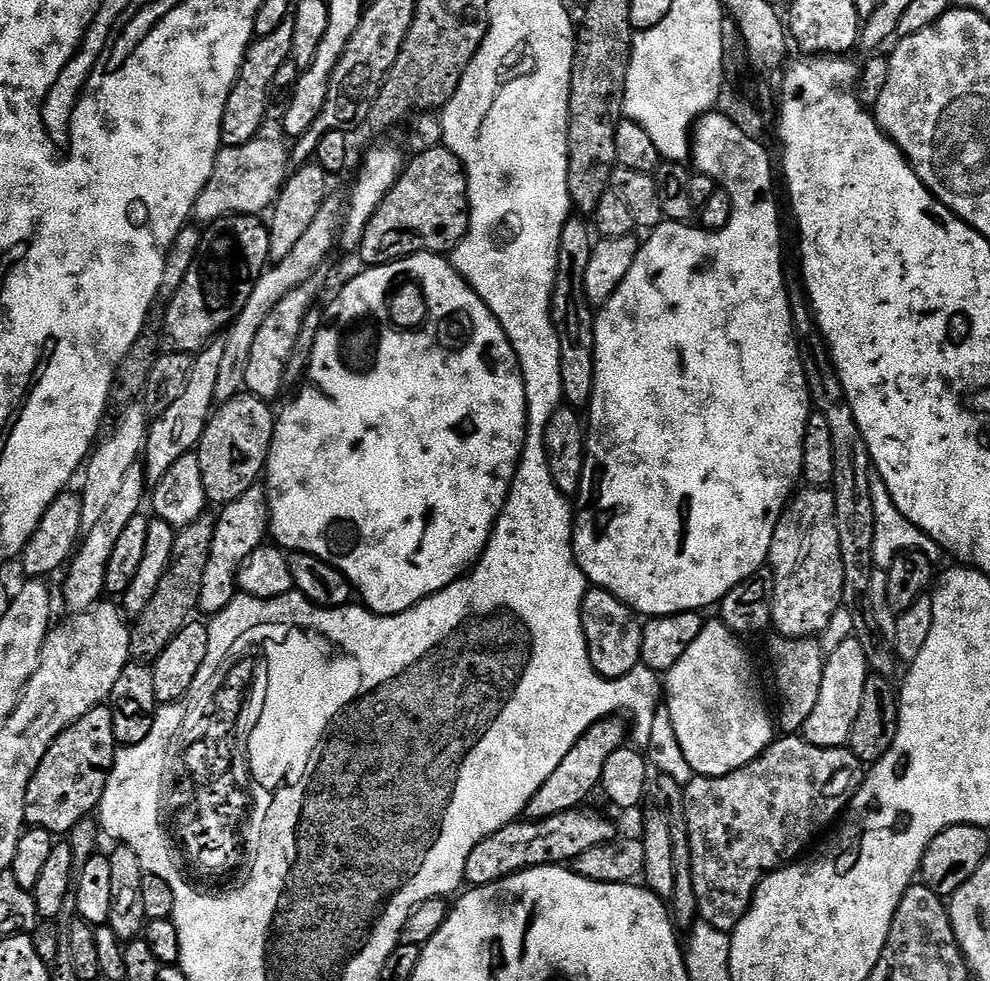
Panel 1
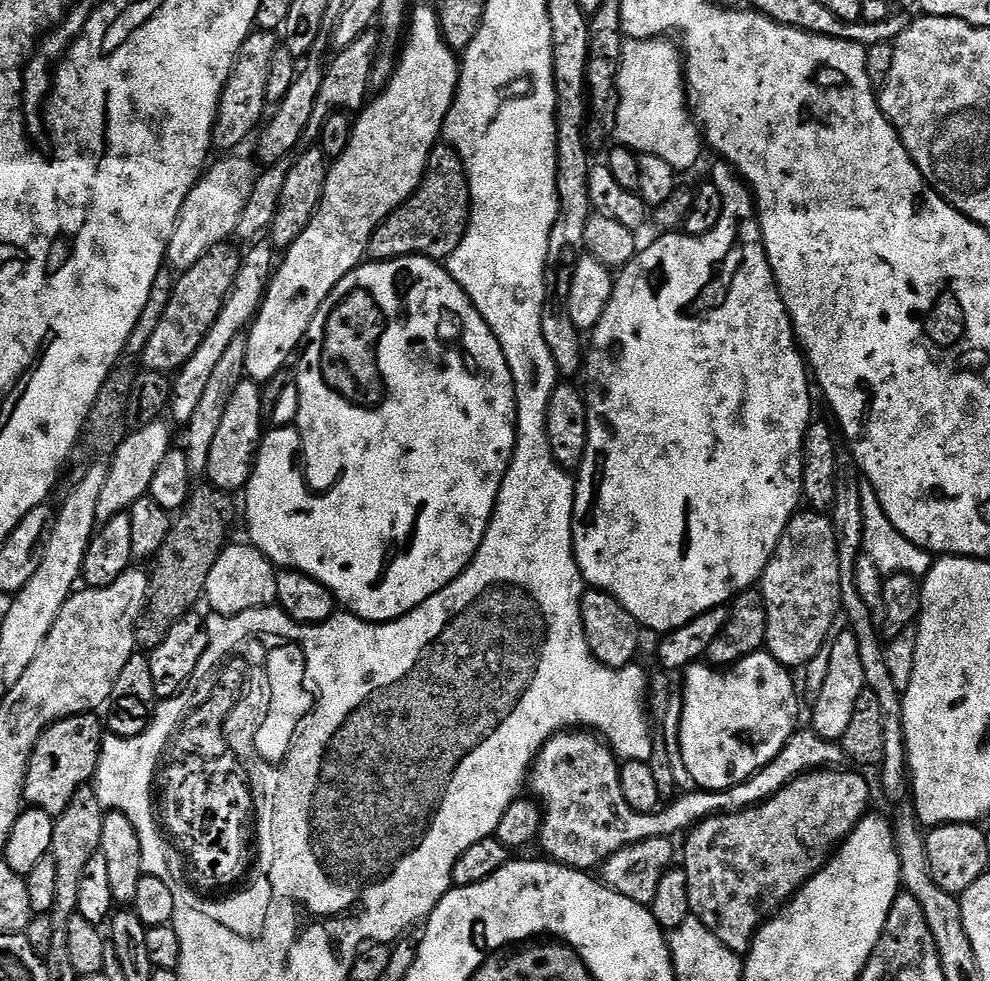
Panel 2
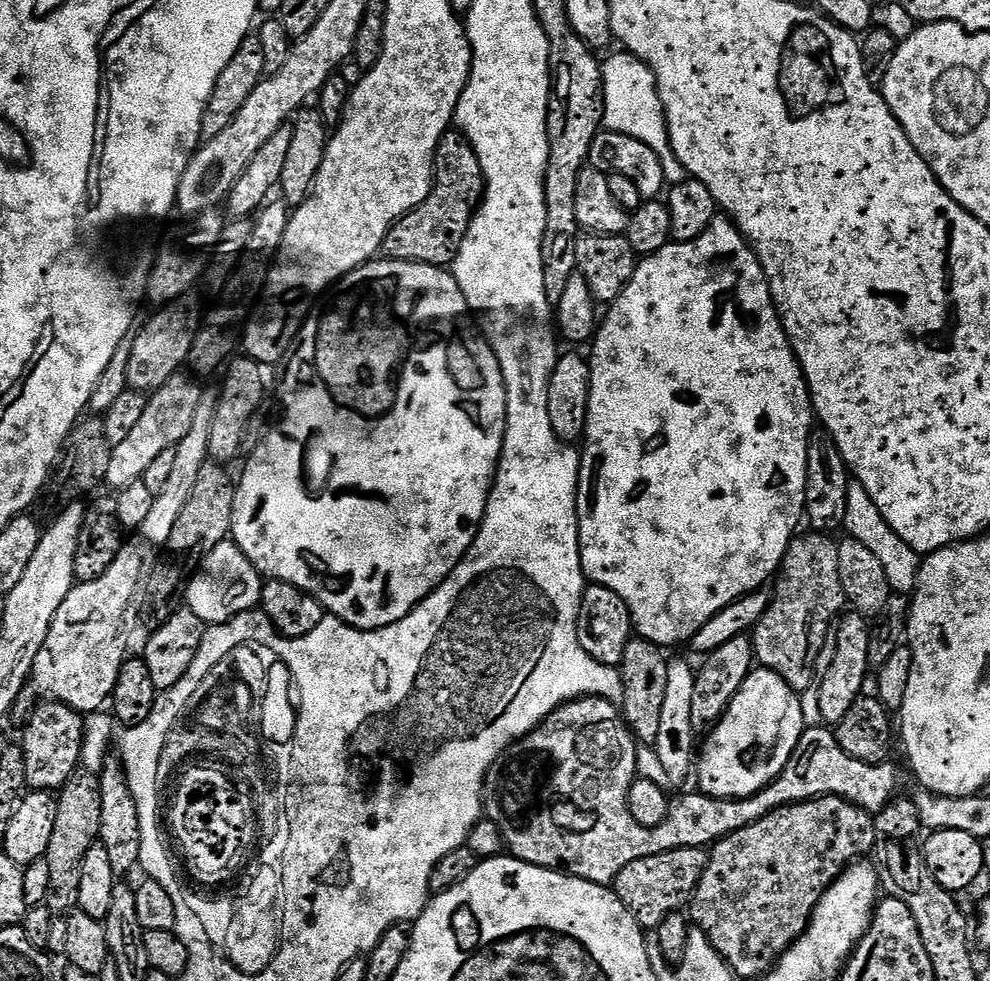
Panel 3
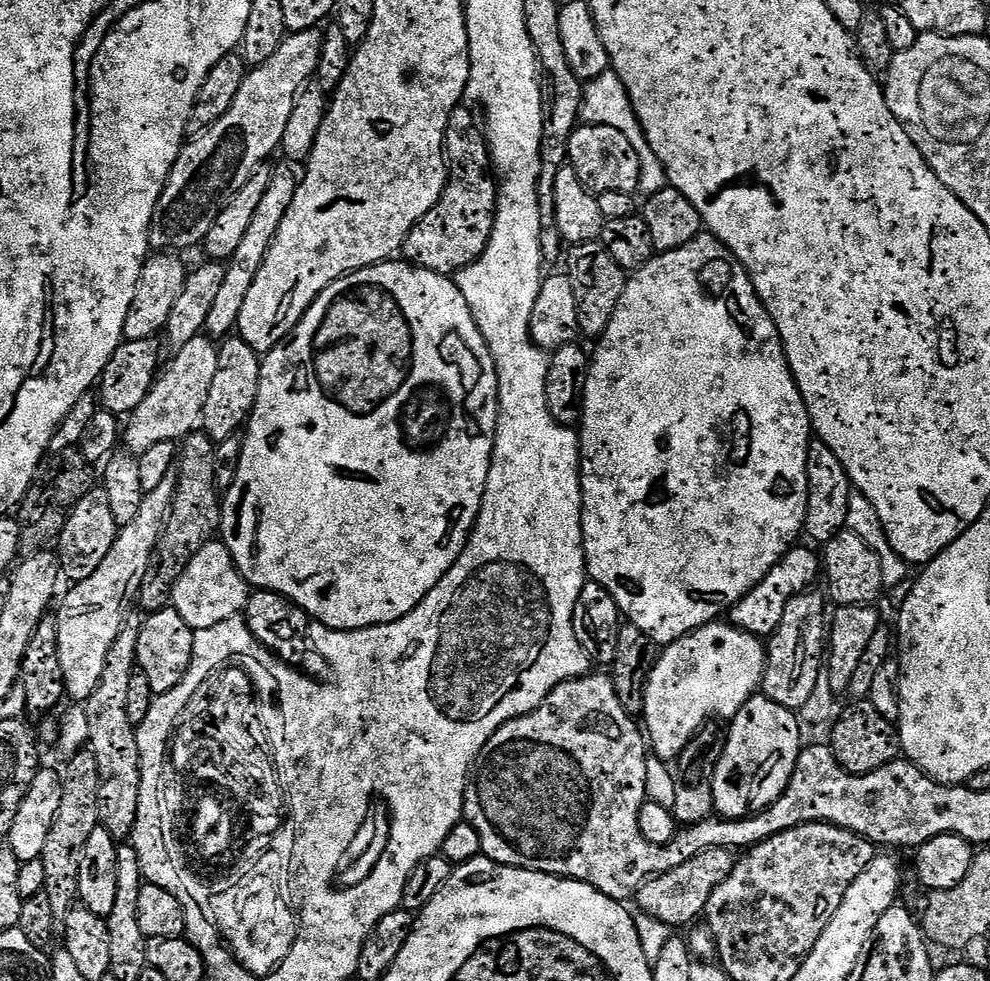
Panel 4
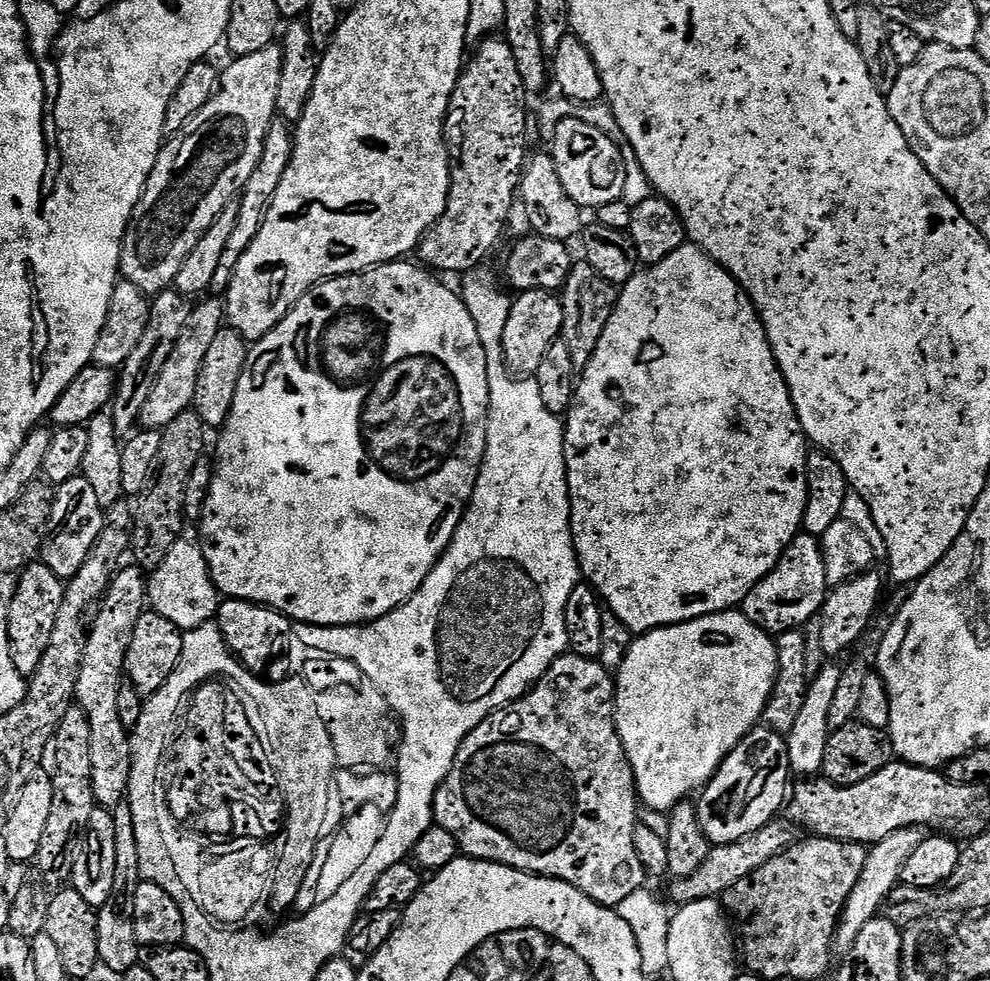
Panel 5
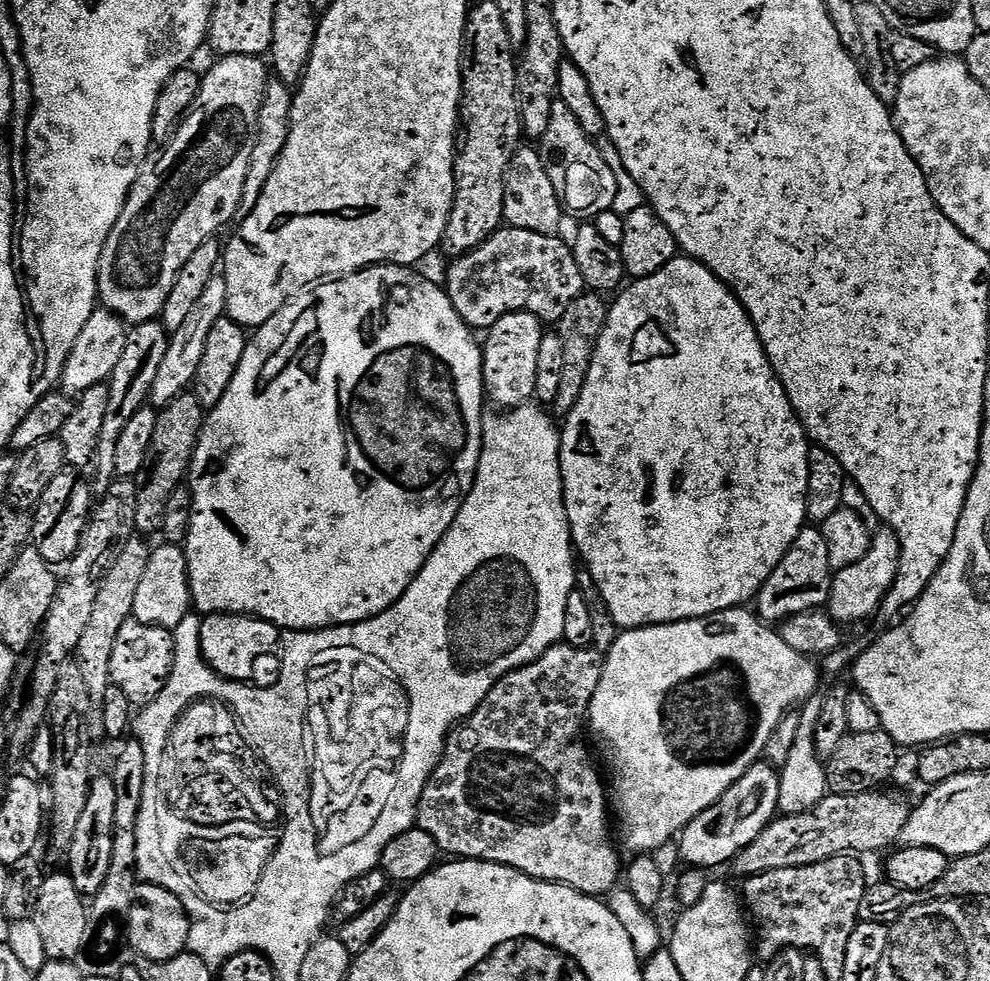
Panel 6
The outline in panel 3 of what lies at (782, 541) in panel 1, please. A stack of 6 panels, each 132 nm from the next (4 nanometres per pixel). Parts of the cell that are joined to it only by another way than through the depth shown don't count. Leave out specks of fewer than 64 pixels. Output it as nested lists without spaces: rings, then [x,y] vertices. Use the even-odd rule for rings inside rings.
[[[808,530],[805,536],[797,534],[792,537],[774,580],[776,589],[771,589],[770,592],[768,613],[756,623],[750,636],[752,650],[759,667],[768,668],[774,674],[781,676],[797,694],[804,694],[808,687],[810,687],[809,689],[813,687],[818,676],[816,663],[820,660],[820,651],[823,650],[824,643],[826,643],[826,648],[830,640],[830,625],[841,615],[840,607],[843,609],[846,604],[842,582],[838,574],[840,546],[835,539],[833,541],[832,539],[831,535],[815,530]]]

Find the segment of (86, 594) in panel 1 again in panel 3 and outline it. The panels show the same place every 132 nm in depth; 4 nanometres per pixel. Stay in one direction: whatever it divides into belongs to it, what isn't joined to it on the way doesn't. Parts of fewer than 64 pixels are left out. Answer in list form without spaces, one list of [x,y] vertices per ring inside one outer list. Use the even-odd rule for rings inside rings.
[[[184,375],[172,376],[157,392],[147,397],[148,405],[134,430],[112,449],[110,470],[106,470],[107,487],[119,490],[136,480],[143,480],[146,469],[154,463],[158,454],[162,454],[162,450],[175,448],[182,438],[186,438],[186,430],[190,430],[190,422],[194,422],[194,410],[198,410],[202,388],[191,380],[191,375]]]

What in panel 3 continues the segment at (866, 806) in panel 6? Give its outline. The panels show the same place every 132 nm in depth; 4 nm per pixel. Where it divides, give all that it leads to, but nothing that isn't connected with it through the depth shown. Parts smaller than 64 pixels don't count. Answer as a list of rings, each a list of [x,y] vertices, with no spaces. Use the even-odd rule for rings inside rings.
[[[702,848],[666,850],[666,854],[650,854],[650,858],[638,858],[638,862],[630,862],[630,866],[624,867],[614,881],[616,897],[623,902],[626,910],[630,910],[630,914],[634,914],[641,928],[655,930],[670,914],[689,907],[692,895],[708,865],[708,858],[709,853]]]

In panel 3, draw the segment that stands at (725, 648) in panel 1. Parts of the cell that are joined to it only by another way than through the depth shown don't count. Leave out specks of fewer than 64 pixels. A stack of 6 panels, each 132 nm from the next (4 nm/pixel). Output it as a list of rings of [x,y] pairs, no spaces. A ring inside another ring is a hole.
[[[753,667],[742,690],[734,694],[728,709],[707,733],[704,753],[698,756],[699,791],[723,800],[743,800],[778,778],[806,727],[800,700],[781,676],[768,668]]]

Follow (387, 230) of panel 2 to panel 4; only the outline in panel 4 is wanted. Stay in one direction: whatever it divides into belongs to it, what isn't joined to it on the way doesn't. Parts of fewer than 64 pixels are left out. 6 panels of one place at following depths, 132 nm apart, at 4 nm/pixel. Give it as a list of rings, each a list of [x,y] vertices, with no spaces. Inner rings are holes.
[[[449,127],[444,133],[444,155],[448,171],[447,183],[438,202],[408,231],[402,256],[407,263],[415,264],[417,268],[451,277],[461,268],[472,264],[484,252],[492,232],[498,184],[490,171],[490,157],[482,143],[479,127]]]

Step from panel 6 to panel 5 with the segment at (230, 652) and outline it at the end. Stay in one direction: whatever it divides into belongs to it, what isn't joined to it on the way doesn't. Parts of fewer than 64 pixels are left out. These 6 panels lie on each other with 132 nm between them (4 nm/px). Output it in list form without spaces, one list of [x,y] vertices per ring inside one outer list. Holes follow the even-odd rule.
[[[225,599],[218,613],[220,632],[228,645],[229,652],[241,664],[260,674],[268,674],[273,667],[280,670],[287,666],[288,643],[293,643],[293,621],[273,608],[265,608],[263,604],[252,604],[249,600]]]

